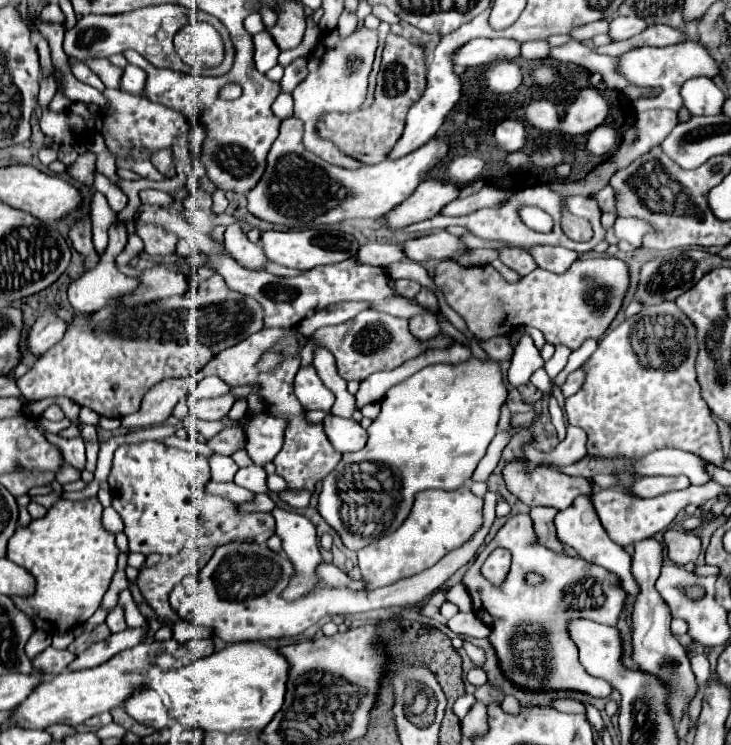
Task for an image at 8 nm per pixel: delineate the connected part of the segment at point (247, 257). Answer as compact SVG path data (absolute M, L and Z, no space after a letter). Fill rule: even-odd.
M229 225L225 231L225 247L227 253L245 269L249 271L265 271L267 257L263 255L261 247L251 243L247 235L241 231L239 225Z

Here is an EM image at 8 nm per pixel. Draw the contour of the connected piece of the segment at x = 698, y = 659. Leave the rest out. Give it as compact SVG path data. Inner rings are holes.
M695 655L695 657L691 659L691 668L699 683L705 683L705 681L709 679L711 674L710 663L707 661L705 655Z

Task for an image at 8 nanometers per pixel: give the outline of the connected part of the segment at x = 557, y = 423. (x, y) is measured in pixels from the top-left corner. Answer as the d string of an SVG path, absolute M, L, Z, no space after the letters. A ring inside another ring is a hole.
M554 397L549 399L548 409L551 416L551 422L554 425L559 441L562 441L566 436L565 416L563 410L558 405Z

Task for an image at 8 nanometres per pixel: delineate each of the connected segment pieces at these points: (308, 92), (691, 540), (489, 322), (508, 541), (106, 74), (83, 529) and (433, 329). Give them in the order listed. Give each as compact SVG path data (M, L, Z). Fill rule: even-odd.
M359 29L347 39L339 39L335 31L325 35L317 47L309 55L309 75L305 81L301 81L293 91L294 113L293 116L301 119L305 123L305 137L303 145L325 159L327 163L339 165L339 167L359 167L359 161L347 159L331 141L319 137L317 133L317 123L323 115L327 115L327 109L337 109L337 111L355 111L361 107L365 101L367 93L367 77L373 65L377 49L377 31L369 29Z
M667 531L665 545L669 559L675 561L675 565L687 565L695 561L701 551L701 541L697 539L697 535L687 531Z
M581 257L561 275L553 275L551 271L545 271L545 269L535 269L533 273L525 275L521 281L507 283L491 265L461 267L453 259L445 259L437 263L435 273L433 273L433 283L443 293L447 305L465 319L469 331L479 339L505 335L509 333L511 327L517 327L517 325L531 325L531 327L537 327L549 343L553 345L565 343L567 347L577 349L587 337L593 337L593 339L603 337L605 329L609 327L609 323L613 321L613 317L617 315L621 307L623 293L629 283L629 275L627 275L627 265L615 257L609 257L609 259Z
M513 515L467 569L463 585L473 599L473 613L491 627L489 641L497 651L501 669L515 685L539 691L575 689L593 697L609 697L611 685L607 681L589 675L583 665L569 667L569 637L565 623L567 619L591 619L601 625L615 625L625 603L625 591L617 575L579 557L551 551L535 537L529 515ZM495 547L505 547L513 553L511 571L499 589L487 583L479 571L487 553ZM529 571L543 575L545 581L537 587L529 587L525 583L525 573Z
M93 59L93 61L89 61L89 65L99 75L99 79L105 83L106 88L119 88L123 75L121 67L111 65L107 59Z
M97 497L83 501L57 501L47 515L41 519L31 519L29 525L17 525L17 531L7 543L7 559L27 569L35 579L35 591L27 597L11 595L11 601L19 611L23 611L31 621L35 631L53 633L57 629L71 629L73 625L85 623L101 605L101 599L111 583L113 573L117 571L119 549L115 545L115 535L107 531L101 523L103 507Z
M425 313L425 315L417 315L415 319L409 321L409 331L415 339L419 341L427 341L427 339L433 339L437 337L441 331L439 331L439 325L437 325L437 317L433 313Z

